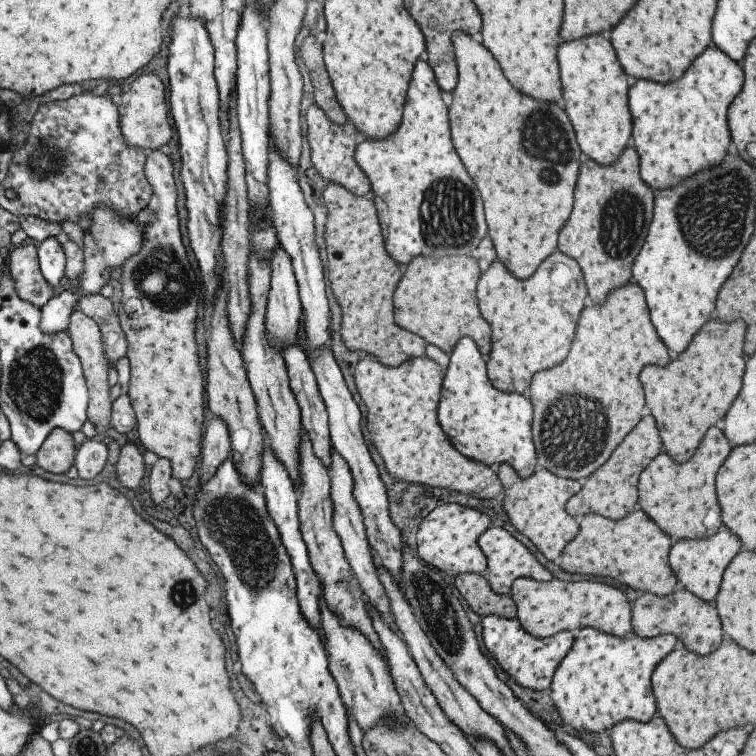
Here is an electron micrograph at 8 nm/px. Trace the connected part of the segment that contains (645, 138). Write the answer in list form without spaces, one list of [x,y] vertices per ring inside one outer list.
[[[707,48],[679,80],[665,86],[637,80],[628,88],[628,109],[632,116],[630,145],[638,154],[640,179],[649,188],[673,188],[699,170],[721,164],[729,146],[725,112],[741,90],[741,84],[743,72],[739,64],[729,60],[721,50]]]

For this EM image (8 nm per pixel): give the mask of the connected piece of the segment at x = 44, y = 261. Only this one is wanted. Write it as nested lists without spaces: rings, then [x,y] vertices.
[[[55,237],[45,238],[37,244],[38,267],[43,278],[54,288],[64,275],[64,252]]]

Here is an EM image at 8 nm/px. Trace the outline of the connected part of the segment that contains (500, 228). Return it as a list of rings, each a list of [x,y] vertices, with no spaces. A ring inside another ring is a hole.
[[[455,31],[450,39],[457,73],[457,84],[451,91],[452,101],[448,108],[451,144],[481,194],[487,234],[497,252],[497,260],[505,264],[513,277],[525,280],[556,250],[558,232],[571,214],[571,194],[577,180],[580,148],[560,104],[559,108],[555,104],[541,104],[515,92],[500,64],[469,35]],[[535,130],[543,130],[541,136],[535,138]]]

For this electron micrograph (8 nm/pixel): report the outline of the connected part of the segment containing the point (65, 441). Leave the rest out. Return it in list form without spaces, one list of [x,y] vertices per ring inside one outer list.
[[[56,428],[49,432],[34,455],[39,468],[55,474],[65,474],[74,463],[75,451],[71,433]]]

